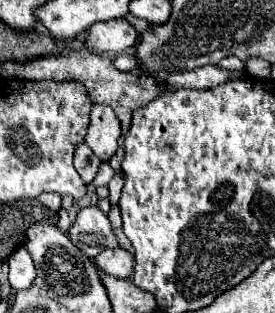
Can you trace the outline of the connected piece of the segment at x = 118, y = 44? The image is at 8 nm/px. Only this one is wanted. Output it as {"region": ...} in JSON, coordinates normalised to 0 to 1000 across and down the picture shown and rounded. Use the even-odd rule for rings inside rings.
{"region":[[[458,61],[349,73],[313,105],[313,144],[364,163],[451,163],[502,131],[509,105]]]}

